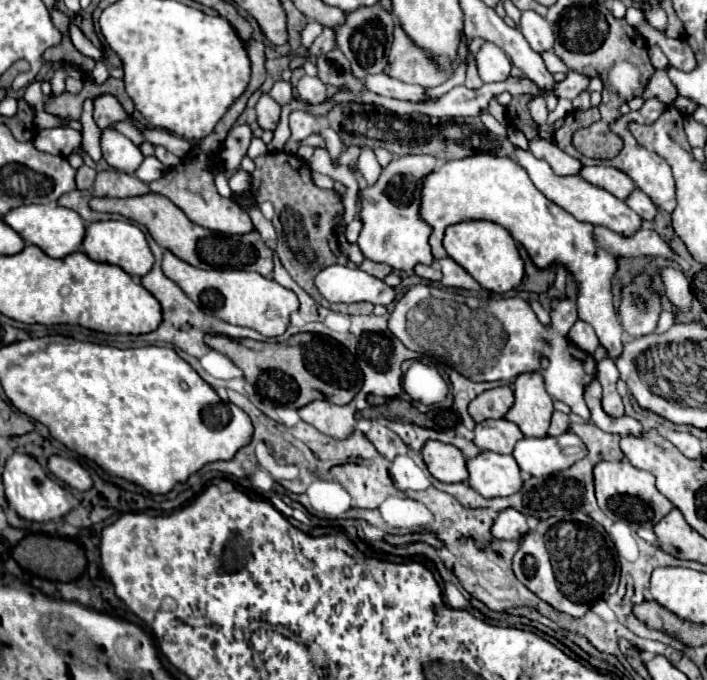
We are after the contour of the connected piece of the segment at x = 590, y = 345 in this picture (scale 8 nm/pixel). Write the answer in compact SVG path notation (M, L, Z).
M576 320L574 322L574 326L568 332L568 338L570 338L572 344L576 344L580 350L584 350L588 354L592 354L600 346L600 342L598 342L592 326L590 324L584 324L582 320Z

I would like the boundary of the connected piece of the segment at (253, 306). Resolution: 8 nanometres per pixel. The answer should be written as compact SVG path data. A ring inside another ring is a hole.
M164 252L162 258L162 272L176 282L182 292L206 314L212 314L224 322L246 326L262 336L274 338L286 332L290 314L298 310L298 298L292 290L276 284L270 278L260 276L258 272L246 270L200 270L184 260L176 258L172 252Z

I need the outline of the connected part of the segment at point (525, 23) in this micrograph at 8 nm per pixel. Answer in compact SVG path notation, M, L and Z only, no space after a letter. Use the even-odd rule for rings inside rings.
M522 12L522 20L520 20L520 32L524 34L524 38L528 40L530 48L538 54L552 50L554 46L554 34L552 34L552 26L546 22L546 18L542 18L536 12Z

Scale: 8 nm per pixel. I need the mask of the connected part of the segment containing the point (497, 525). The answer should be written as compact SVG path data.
M506 508L498 514L490 532L498 540L520 540L528 532L526 516L516 512L514 508Z

